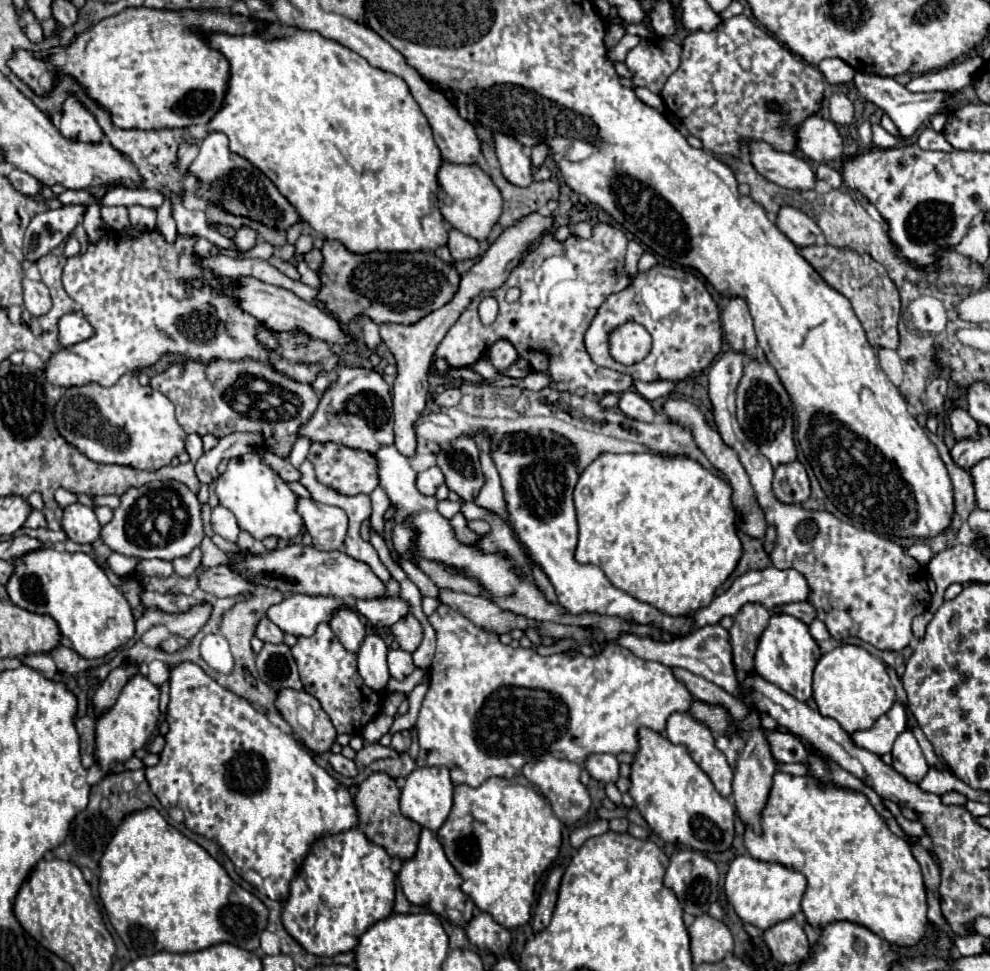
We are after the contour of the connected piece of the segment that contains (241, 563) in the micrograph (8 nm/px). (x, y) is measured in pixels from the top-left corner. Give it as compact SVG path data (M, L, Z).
M292 544L286 548L276 548L270 554L254 554L234 558L230 564L234 570L244 574L250 582L274 588L280 592L300 592L310 596L332 596L340 600L348 598L386 598L386 584L370 570L368 564L350 558L346 552L322 552L314 546Z

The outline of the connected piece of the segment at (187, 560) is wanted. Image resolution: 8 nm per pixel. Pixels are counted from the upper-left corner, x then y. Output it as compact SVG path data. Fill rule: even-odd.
M194 548L188 556L176 558L176 560L172 562L172 566L174 566L174 572L176 572L178 576L188 578L188 576L194 574L194 570L200 566L200 562L202 562L202 552L200 552L200 548Z

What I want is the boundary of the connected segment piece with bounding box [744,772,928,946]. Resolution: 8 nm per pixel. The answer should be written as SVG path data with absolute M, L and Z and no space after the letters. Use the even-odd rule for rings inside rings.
M776 772L768 804L762 812L762 834L756 836L748 830L748 834L744 834L744 846L756 860L778 862L806 876L802 912L810 926L826 926L830 922L848 920L868 928L894 946L914 946L926 936L928 904L920 864L916 864L910 846L890 832L882 816L860 792L824 786L810 776Z

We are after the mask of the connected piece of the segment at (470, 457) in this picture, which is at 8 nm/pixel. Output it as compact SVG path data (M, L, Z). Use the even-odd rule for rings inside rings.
M462 436L442 448L438 452L438 466L444 472L448 488L464 500L474 500L486 482L472 438Z

